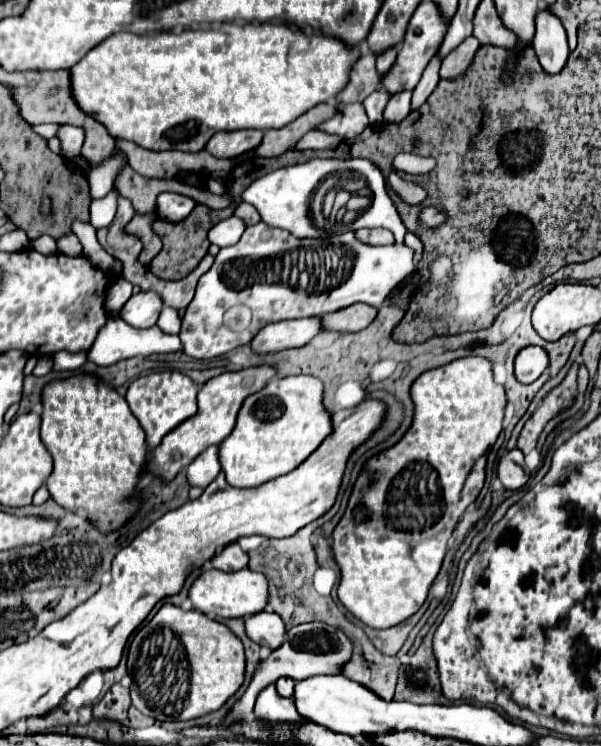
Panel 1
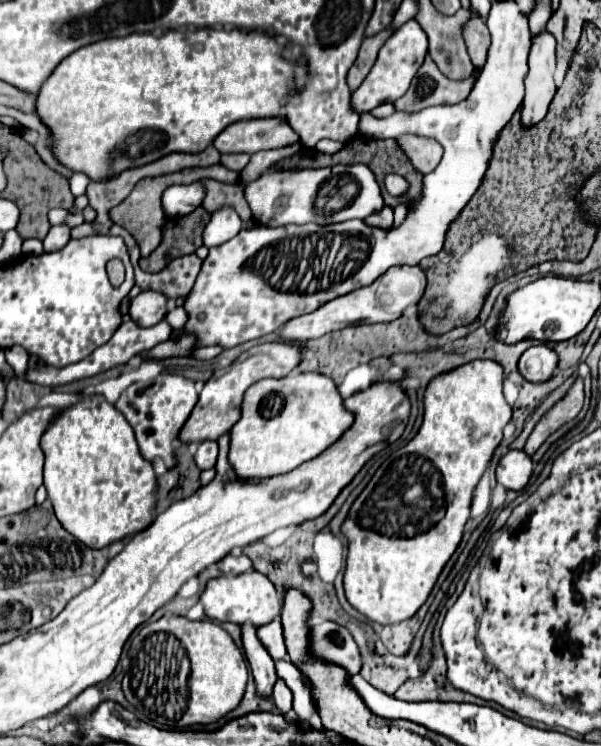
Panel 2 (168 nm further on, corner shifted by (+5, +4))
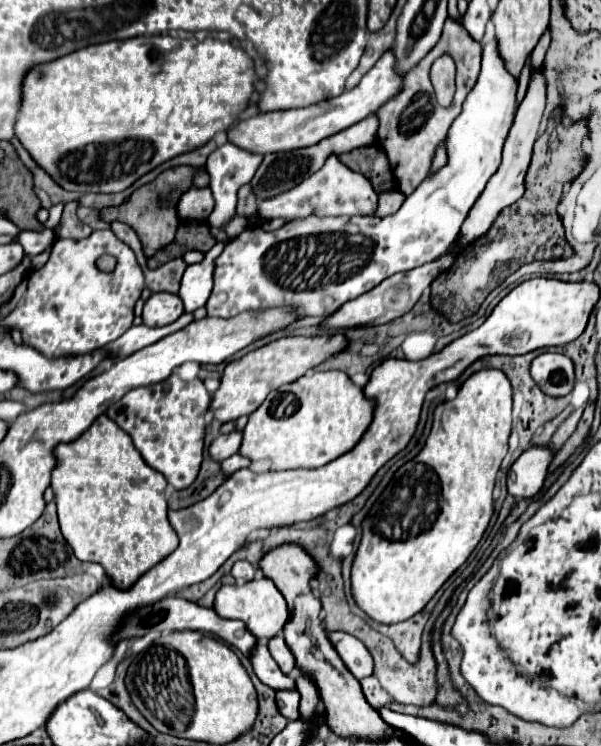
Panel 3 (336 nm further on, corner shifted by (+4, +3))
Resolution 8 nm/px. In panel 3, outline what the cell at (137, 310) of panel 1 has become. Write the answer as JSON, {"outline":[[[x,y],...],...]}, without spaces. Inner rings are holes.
{"outline":[[[153,293],[143,307],[143,323],[163,327],[183,315],[183,301],[175,293]]]}

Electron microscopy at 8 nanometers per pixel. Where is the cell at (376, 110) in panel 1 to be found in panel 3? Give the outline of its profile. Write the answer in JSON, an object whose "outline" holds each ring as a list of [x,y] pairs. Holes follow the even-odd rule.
{"outline":[[[495,41],[483,45],[483,63],[481,73],[463,103],[463,111],[453,121],[447,133],[447,153],[449,163],[435,175],[427,177],[413,195],[405,199],[401,209],[389,217],[303,217],[289,221],[277,231],[263,231],[261,227],[247,227],[239,237],[231,239],[223,253],[215,261],[215,287],[207,301],[209,317],[235,317],[243,311],[265,309],[265,307],[283,307],[295,305],[303,315],[331,315],[343,303],[371,291],[383,279],[415,269],[423,263],[429,263],[457,239],[459,229],[485,189],[491,175],[501,163],[501,151],[515,113],[515,91],[517,81],[503,69],[499,53],[495,53]]]}

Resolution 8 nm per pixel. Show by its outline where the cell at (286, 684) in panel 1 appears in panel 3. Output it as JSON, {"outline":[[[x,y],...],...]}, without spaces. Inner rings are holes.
{"outline":[[[287,689],[277,693],[277,707],[281,715],[291,721],[299,719],[299,701],[301,701],[301,695],[297,689]]]}

